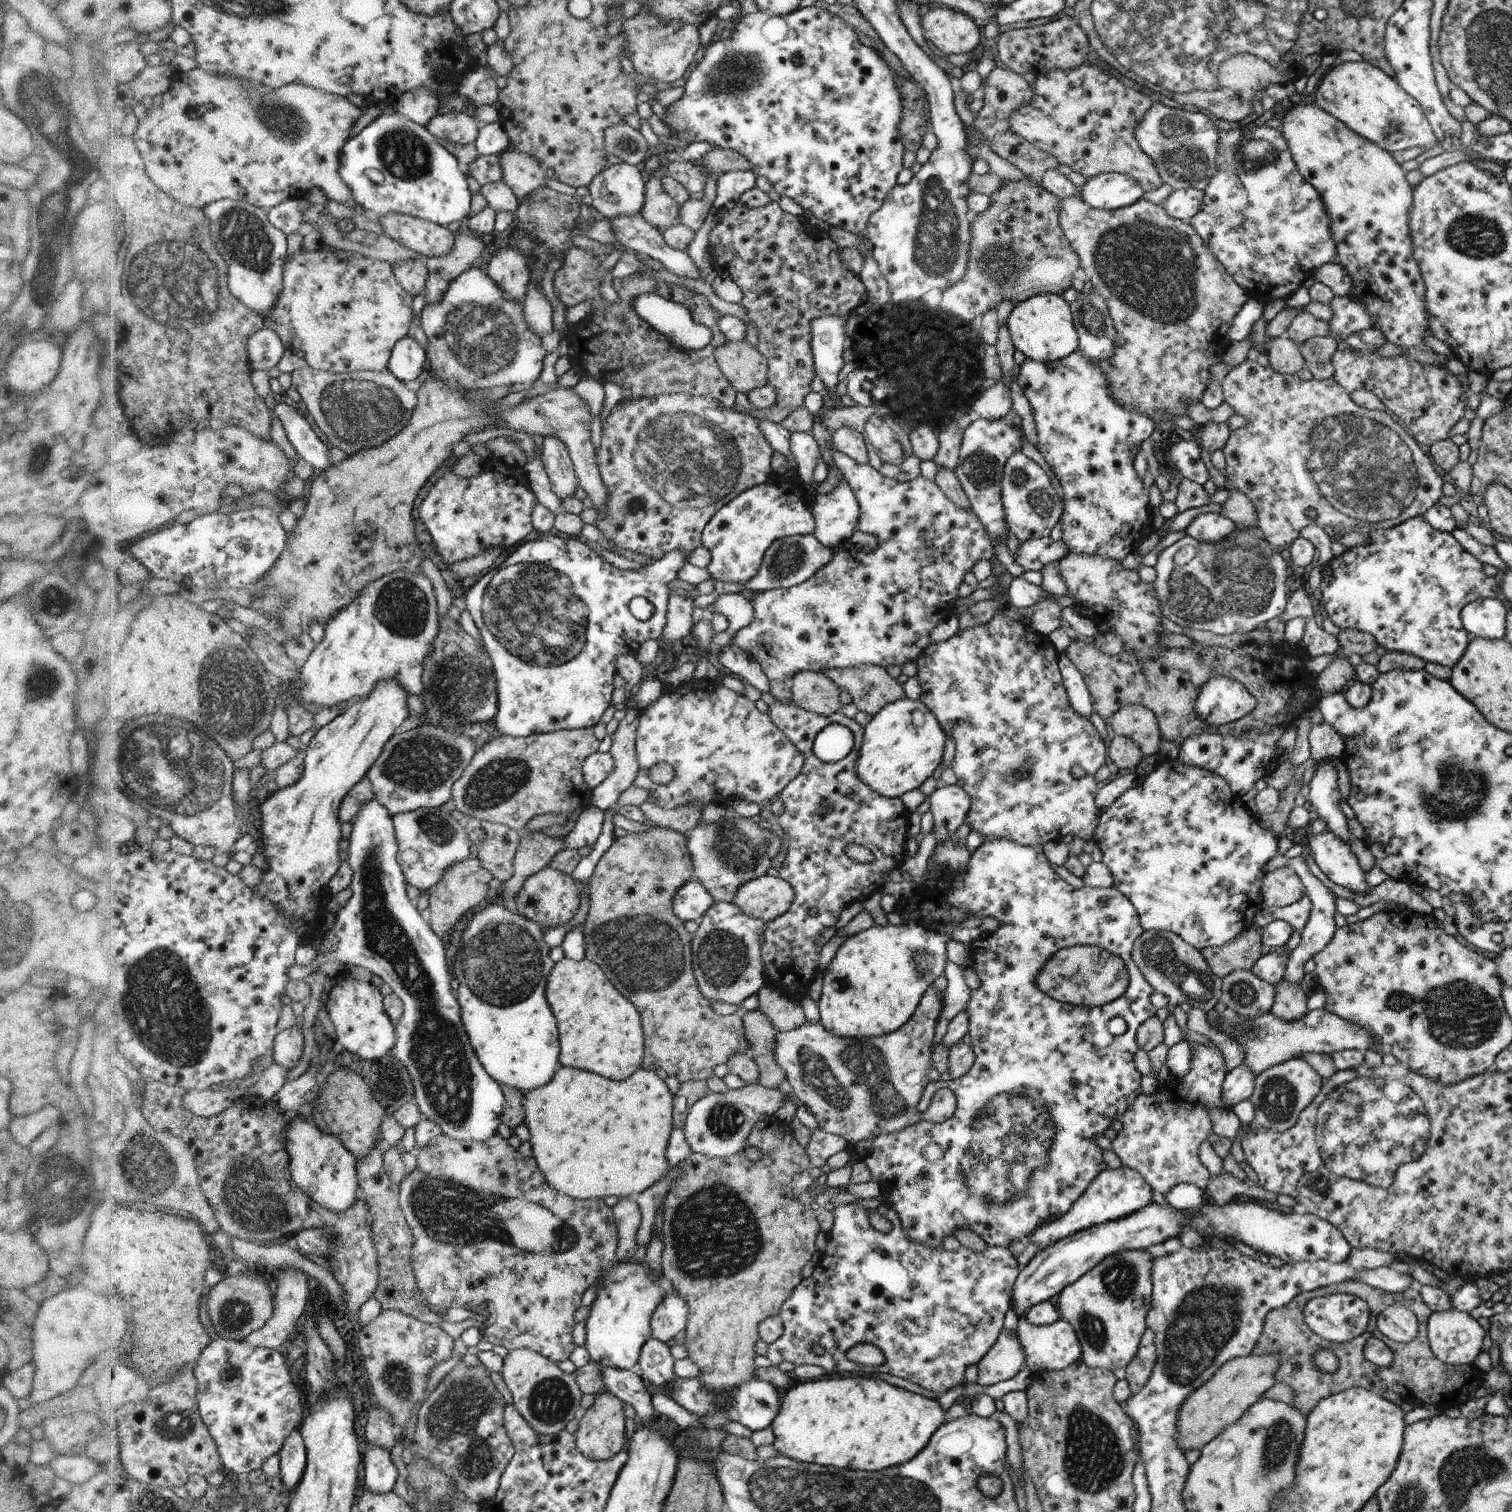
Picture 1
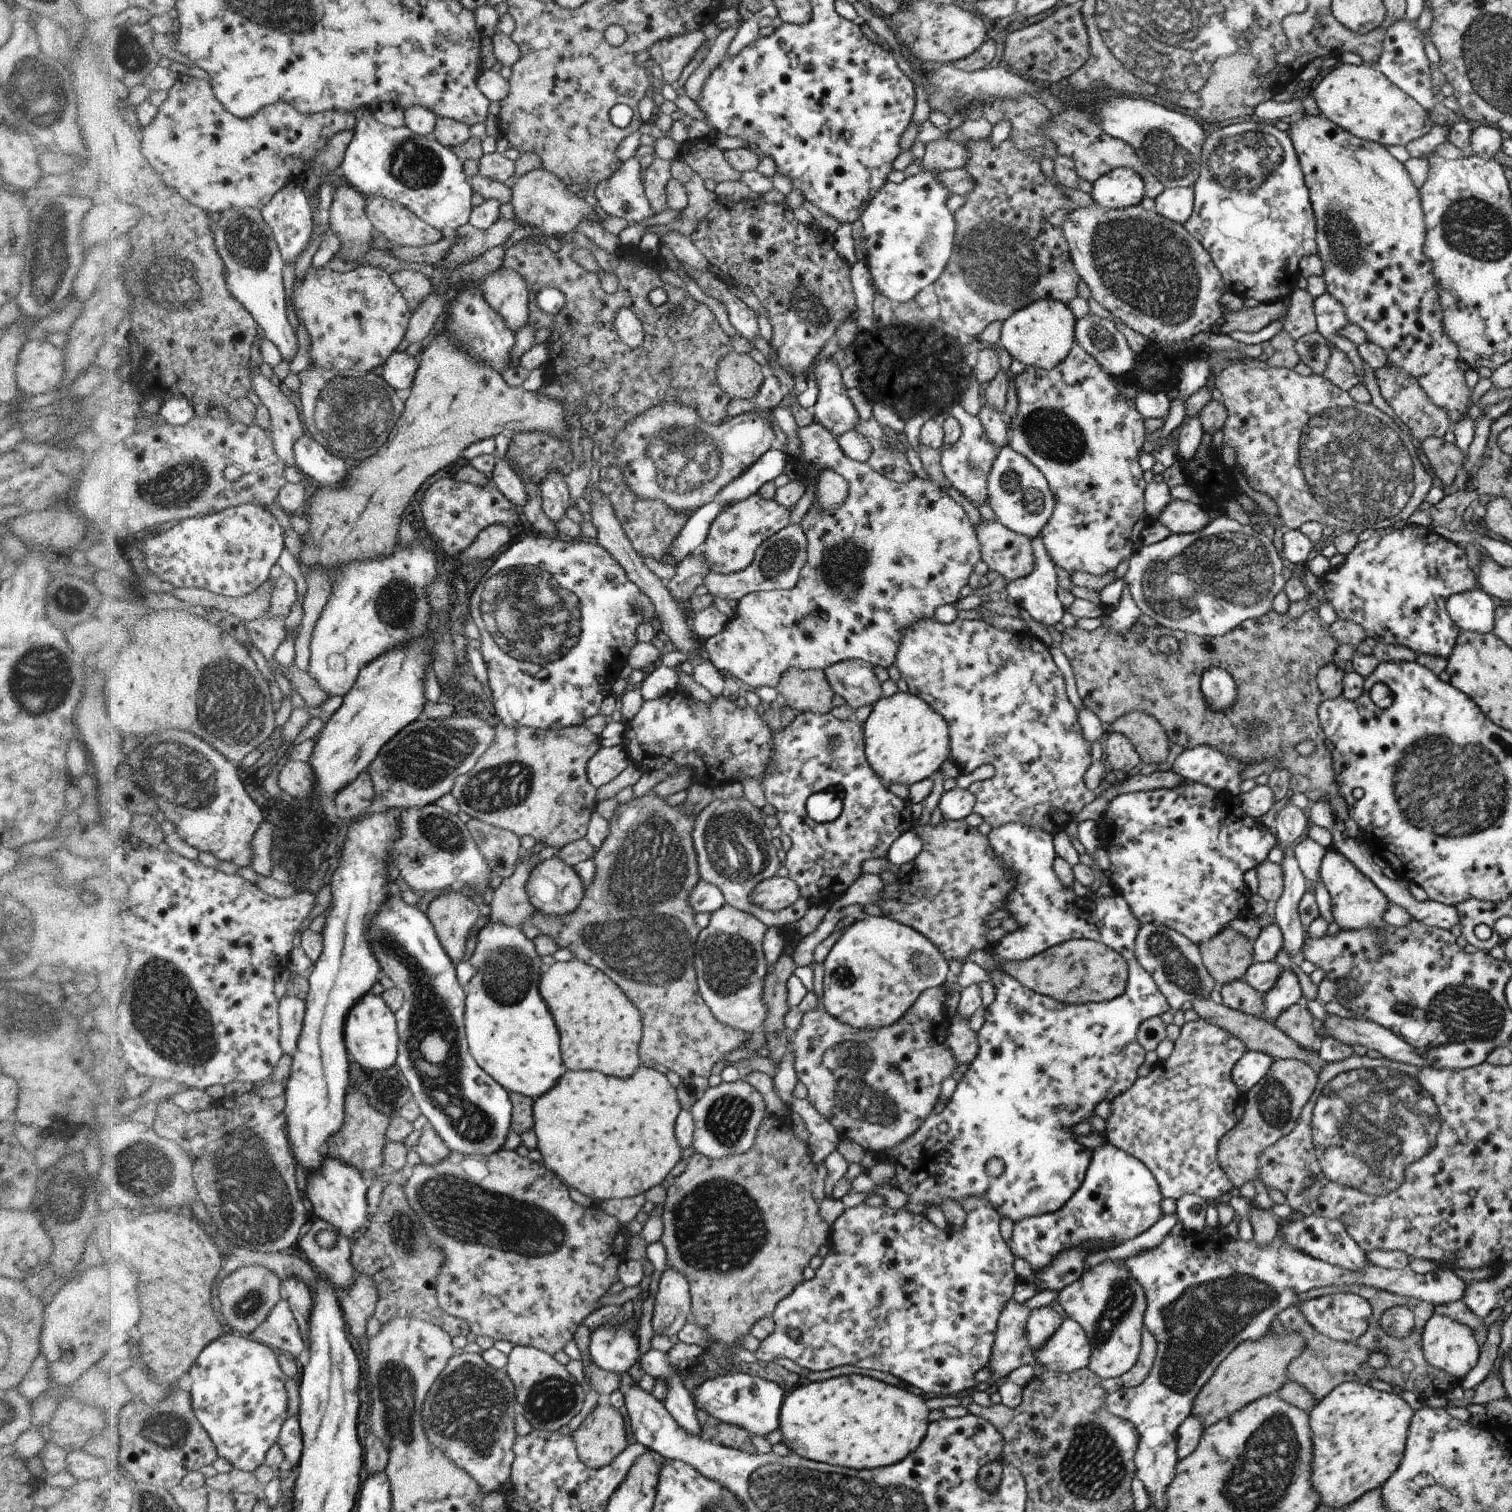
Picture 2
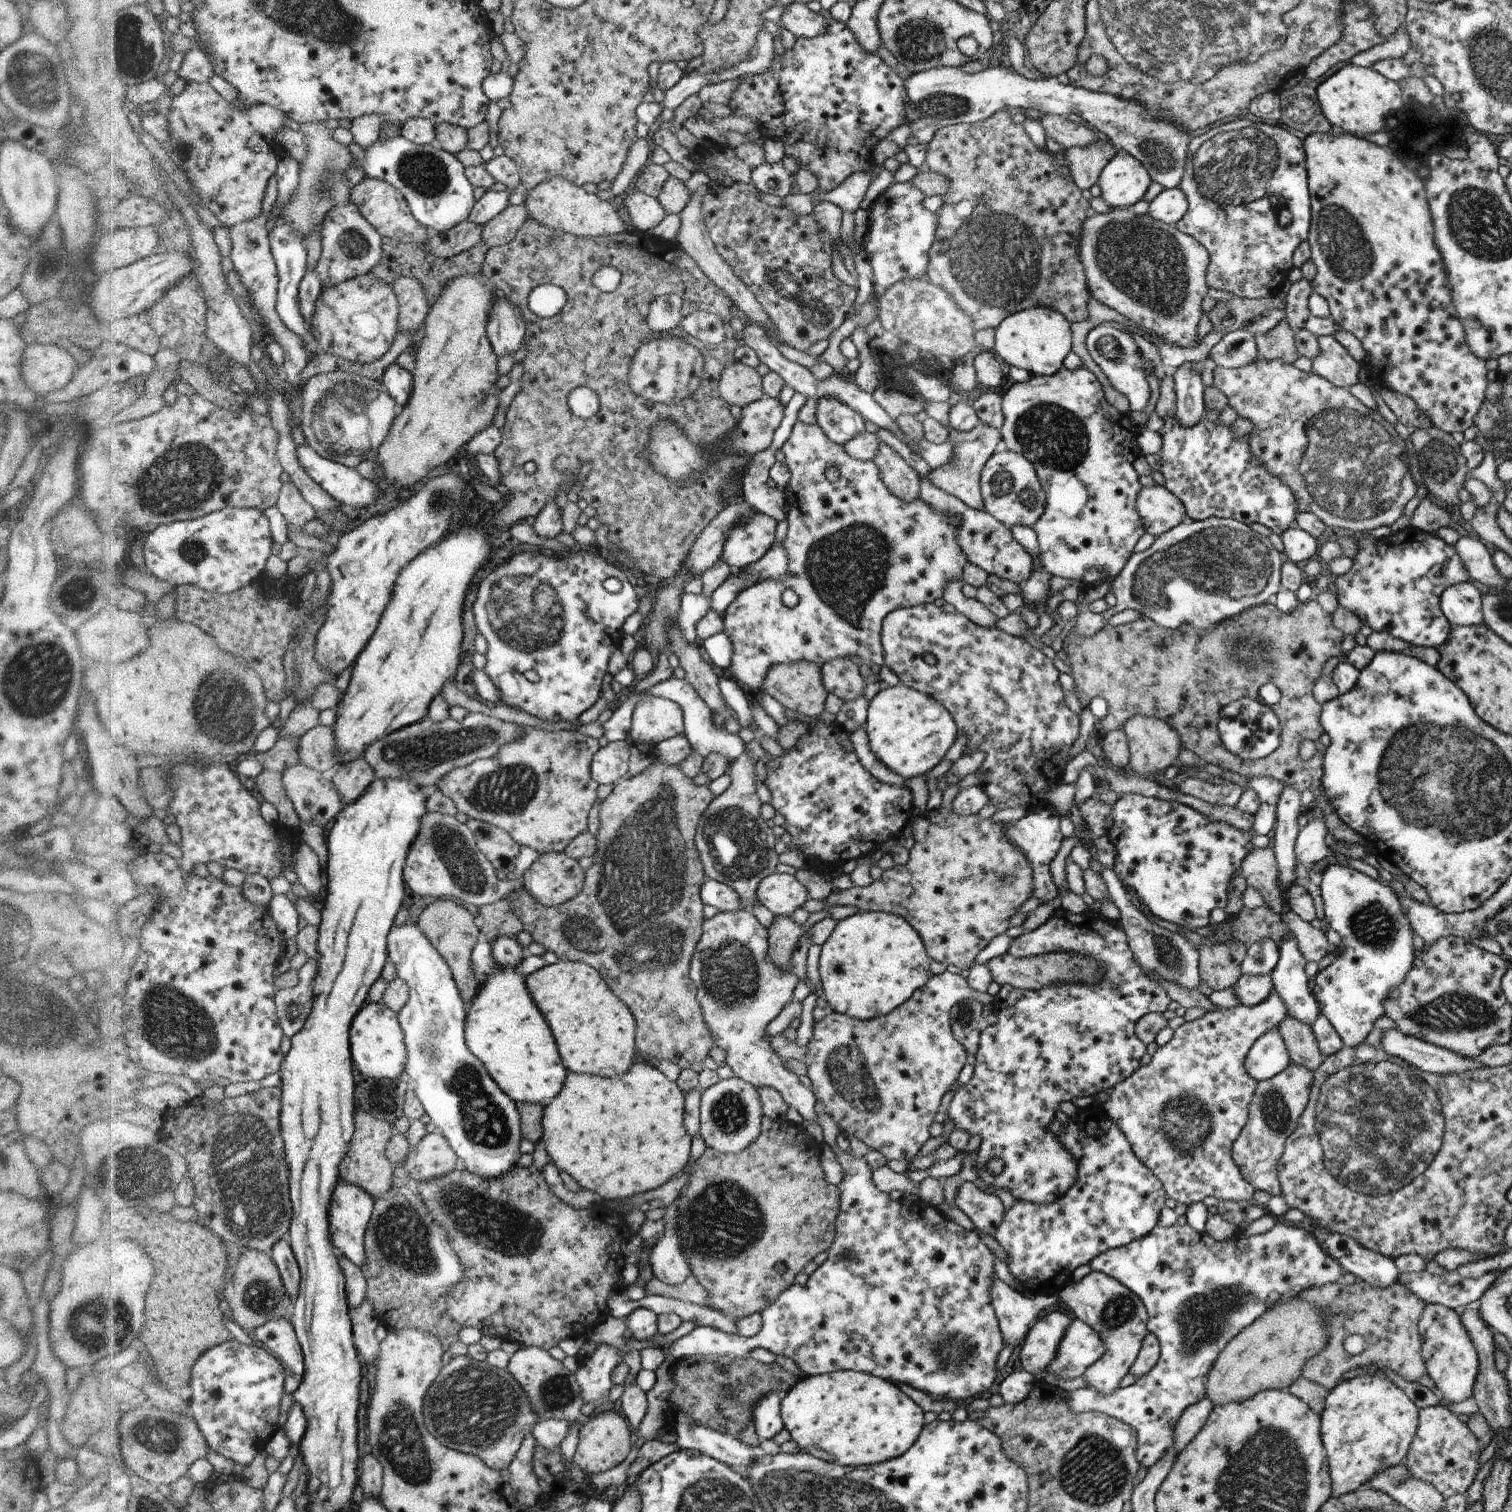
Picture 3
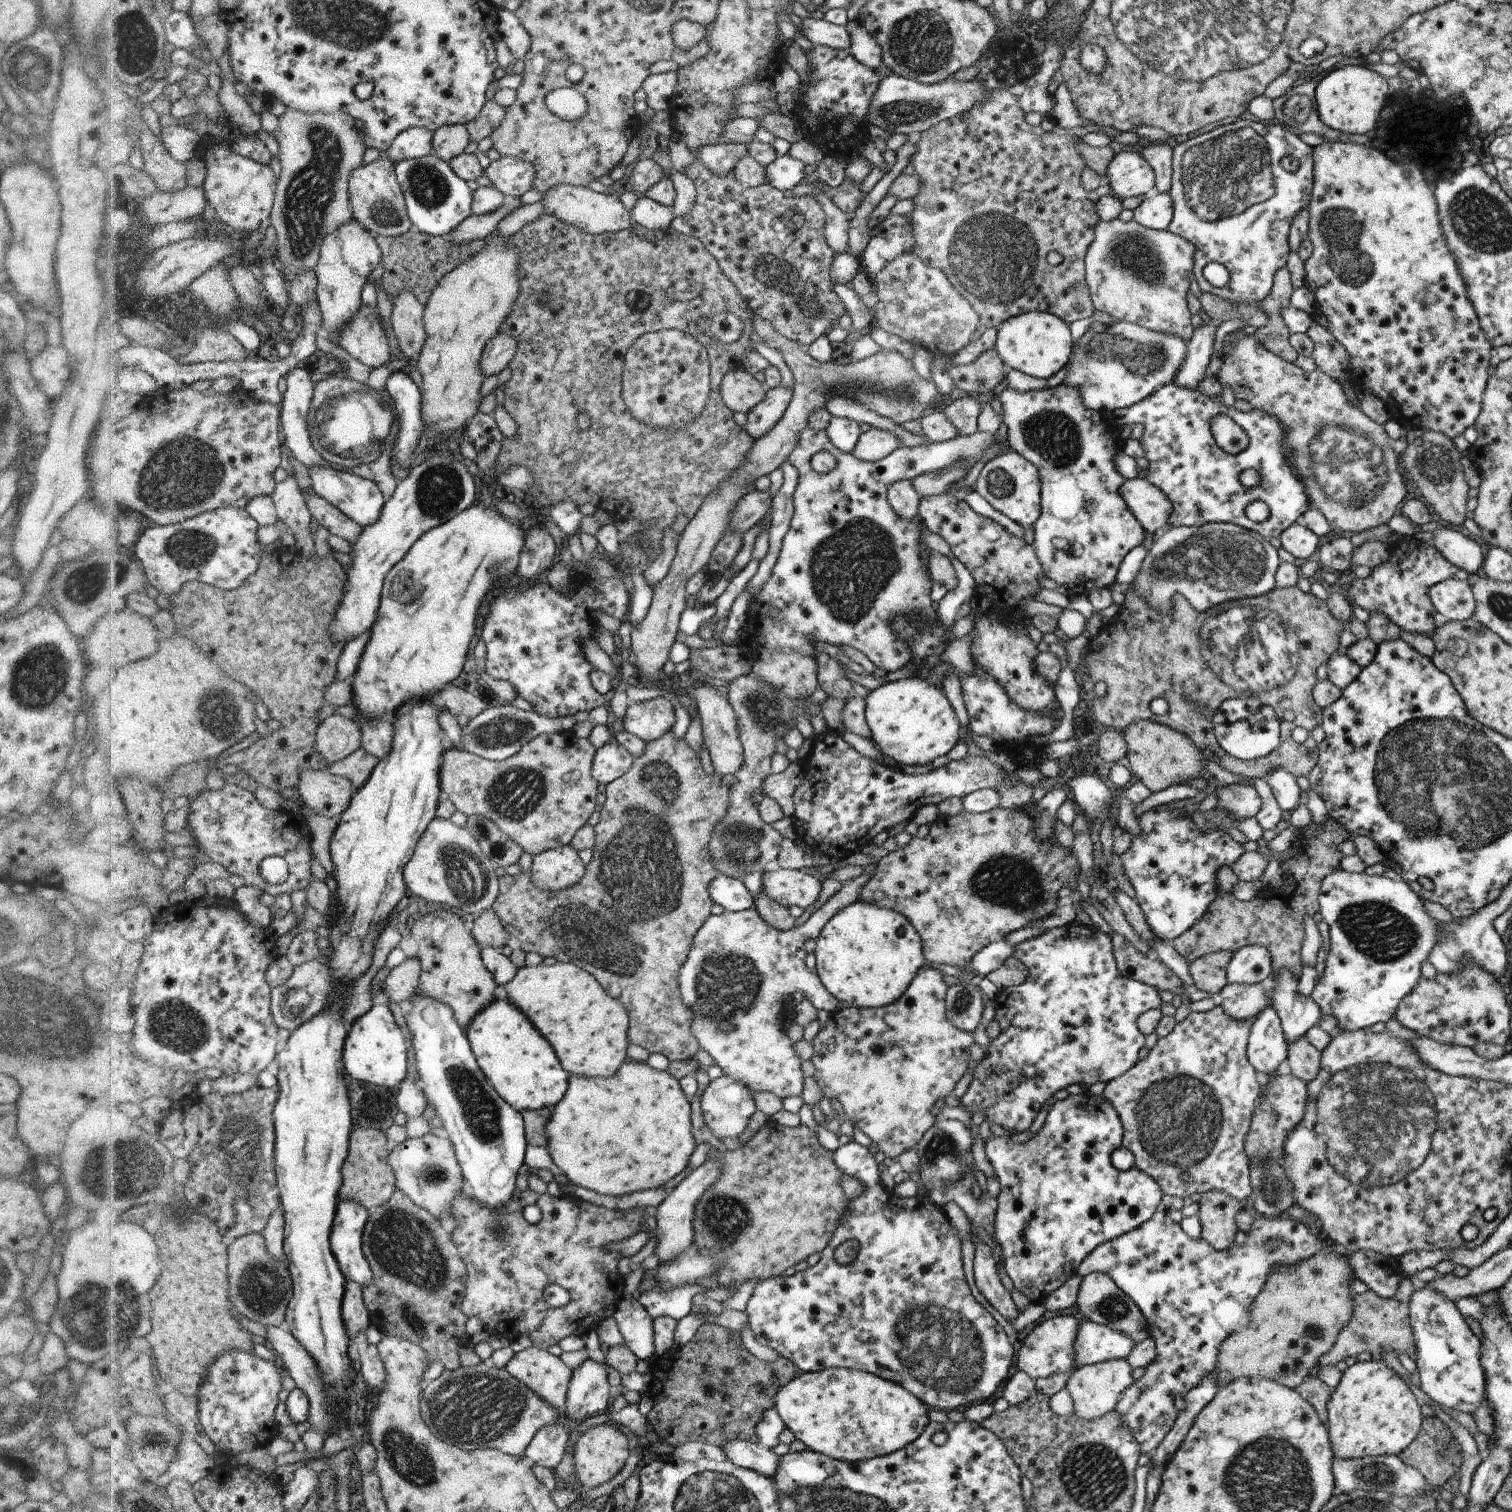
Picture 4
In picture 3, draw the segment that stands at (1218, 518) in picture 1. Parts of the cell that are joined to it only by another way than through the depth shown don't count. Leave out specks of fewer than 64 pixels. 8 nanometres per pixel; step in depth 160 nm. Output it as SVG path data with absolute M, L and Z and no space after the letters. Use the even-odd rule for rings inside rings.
M1144 487L1137 498L1138 512L1143 516L1147 532L1155 537L1189 521L1187 508L1166 487Z

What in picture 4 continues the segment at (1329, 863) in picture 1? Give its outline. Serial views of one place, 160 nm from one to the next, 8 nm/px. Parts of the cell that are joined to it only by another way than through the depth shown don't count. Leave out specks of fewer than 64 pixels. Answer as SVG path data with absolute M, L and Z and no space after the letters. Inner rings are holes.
M1342 869L1334 870L1334 872L1330 872L1328 876L1323 878L1318 902L1319 912L1323 916L1323 921L1329 926L1330 947L1327 952L1324 971L1315 982L1311 997L1320 1007L1322 1014L1334 1016L1334 1018L1338 1020L1337 1030L1350 1032L1360 1031L1362 1029L1369 1029L1371 1026L1374 1026L1376 1022L1387 1023L1390 1019L1394 1018L1400 1001L1414 988L1415 984L1418 984L1419 978L1423 976L1420 971L1420 966L1424 960L1428 960L1431 948L1436 944L1436 941L1438 941L1437 936L1439 935L1442 923L1434 920L1425 912L1424 904L1422 900L1420 900L1420 897L1399 877L1389 879L1382 875L1350 873Z

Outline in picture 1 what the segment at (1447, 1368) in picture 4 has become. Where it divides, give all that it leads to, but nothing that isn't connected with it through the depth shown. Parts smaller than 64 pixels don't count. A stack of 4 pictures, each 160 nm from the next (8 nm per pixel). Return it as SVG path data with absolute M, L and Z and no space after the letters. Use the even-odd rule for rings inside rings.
M1450 1308L1434 1311L1427 1320L1427 1337L1431 1351L1444 1363L1459 1367L1473 1364L1481 1352L1487 1332L1470 1313Z

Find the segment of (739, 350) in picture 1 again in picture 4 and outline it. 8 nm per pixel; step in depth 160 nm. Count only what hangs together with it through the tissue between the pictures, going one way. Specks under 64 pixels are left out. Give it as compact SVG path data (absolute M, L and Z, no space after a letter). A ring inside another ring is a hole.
M742 367L733 368L723 376L720 394L724 404L734 413L747 414L764 399L764 390L758 380Z

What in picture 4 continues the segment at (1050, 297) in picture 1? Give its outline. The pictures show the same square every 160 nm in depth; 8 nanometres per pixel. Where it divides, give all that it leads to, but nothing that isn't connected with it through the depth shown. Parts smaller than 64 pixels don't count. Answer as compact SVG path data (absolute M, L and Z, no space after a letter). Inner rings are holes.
M1030 311L1017 317L1012 316L1003 323L1002 328L998 329L994 348L1007 369L1016 369L1046 380L1069 364L1073 339L1073 336L1070 336L1070 329L1066 321L1053 313Z

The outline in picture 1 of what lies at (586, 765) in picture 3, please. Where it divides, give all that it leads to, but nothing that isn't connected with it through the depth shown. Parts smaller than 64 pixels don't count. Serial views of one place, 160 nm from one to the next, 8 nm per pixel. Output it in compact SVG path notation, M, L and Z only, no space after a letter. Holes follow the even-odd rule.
M593 727L536 733L526 738L510 735L493 737L477 750L464 774L453 784L452 802L462 814L491 823L500 823L519 832L526 827L530 819L540 814L562 813L568 820L576 808L584 810L591 806L592 790L585 781L584 761L598 752L600 743L594 737Z

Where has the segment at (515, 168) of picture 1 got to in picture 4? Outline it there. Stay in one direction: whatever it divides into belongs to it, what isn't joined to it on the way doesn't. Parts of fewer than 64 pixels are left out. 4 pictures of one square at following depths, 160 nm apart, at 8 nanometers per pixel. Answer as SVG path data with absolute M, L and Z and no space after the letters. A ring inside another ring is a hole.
M560 183L543 193L541 203L544 205L544 213L554 215L564 224L578 227L582 232L591 235L617 233L629 229L634 224L631 212L622 205L616 193L598 193L590 187Z

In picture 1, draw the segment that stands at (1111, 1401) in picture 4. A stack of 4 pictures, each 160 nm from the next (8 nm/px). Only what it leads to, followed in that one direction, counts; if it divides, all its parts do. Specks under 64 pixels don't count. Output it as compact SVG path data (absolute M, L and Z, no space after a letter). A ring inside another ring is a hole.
M1146 1249L1112 1254L1056 1296L1058 1312L1076 1329L1082 1349L1081 1360L1090 1368L1111 1371L1125 1368L1137 1354L1152 1308L1154 1262Z

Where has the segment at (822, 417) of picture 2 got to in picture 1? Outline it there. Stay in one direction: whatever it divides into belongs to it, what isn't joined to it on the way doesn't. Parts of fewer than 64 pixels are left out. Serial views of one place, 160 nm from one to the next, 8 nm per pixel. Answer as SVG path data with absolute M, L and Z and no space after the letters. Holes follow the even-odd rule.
M826 315L812 323L812 349L818 376L825 384L822 393L824 399L828 398L827 390L835 392L835 386L839 382L838 372L845 364L842 353L846 341L849 341L846 333L847 320L846 315Z

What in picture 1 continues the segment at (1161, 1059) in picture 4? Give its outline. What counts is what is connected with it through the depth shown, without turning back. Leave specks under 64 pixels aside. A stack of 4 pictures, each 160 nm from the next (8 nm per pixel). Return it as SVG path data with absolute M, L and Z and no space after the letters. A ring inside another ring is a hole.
M1281 855L1275 856L1266 864L1266 868L1273 872L1276 869L1282 867L1288 867L1294 869L1294 872L1300 877L1304 887L1307 889L1305 892L1308 898L1311 900L1312 908L1309 914L1309 919L1306 921L1304 928L1301 930L1301 940L1298 946L1294 948L1289 954L1289 961L1287 962L1287 969L1284 973L1284 980L1290 981L1294 984L1300 984L1305 972L1304 963L1312 959L1316 953L1321 953L1322 949L1332 940L1334 933L1336 932L1336 923L1334 922L1334 915L1336 914L1336 895L1330 891L1316 876L1312 875L1312 872L1308 868L1309 863L1304 855L1298 855L1297 857L1289 858L1288 856ZM1193 1044L1191 1063L1185 1078L1172 1077L1153 1094L1138 1095L1121 1120L1122 1131L1112 1141L1112 1151L1121 1164L1141 1173L1163 1195L1178 1183L1192 1183L1205 1191L1211 1176L1200 1160L1199 1146L1213 1132L1209 1108L1224 1103L1221 1092L1227 1073L1216 1046Z

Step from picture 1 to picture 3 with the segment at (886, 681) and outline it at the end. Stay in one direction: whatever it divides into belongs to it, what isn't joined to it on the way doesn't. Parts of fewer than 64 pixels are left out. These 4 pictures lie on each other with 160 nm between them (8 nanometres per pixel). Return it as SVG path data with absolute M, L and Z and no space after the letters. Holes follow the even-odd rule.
M848 657L821 665L824 688L828 693L838 695L844 703L864 696L867 683L858 671L859 667Z

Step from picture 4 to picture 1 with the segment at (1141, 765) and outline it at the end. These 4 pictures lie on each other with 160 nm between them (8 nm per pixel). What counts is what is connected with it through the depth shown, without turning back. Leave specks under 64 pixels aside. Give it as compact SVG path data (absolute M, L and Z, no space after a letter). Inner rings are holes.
M1126 705L1111 716L1109 725L1111 734L1131 738L1140 747L1144 757L1159 755L1161 729L1157 721L1157 715L1144 705Z

